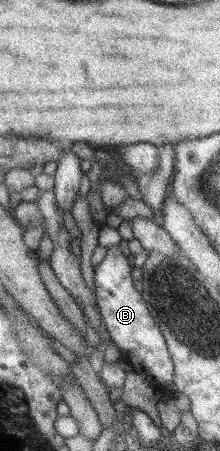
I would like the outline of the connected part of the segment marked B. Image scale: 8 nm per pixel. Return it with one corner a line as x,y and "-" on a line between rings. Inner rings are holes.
118,245
106,247
104,258
100,260
100,264
94,266
93,270
97,310
111,342
120,350
122,358
130,364
133,371
143,376
159,396
173,397
176,393
172,382
173,362
167,352
167,344
158,325
150,316
142,295
132,285
134,282
130,270
132,270
131,259
120,252

